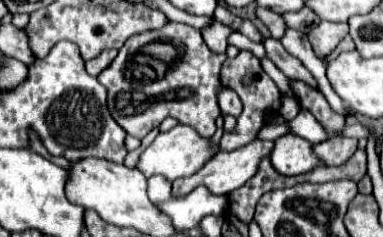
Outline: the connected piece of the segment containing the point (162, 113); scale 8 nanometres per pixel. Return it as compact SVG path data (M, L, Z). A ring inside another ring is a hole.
M168 21L162 29L152 29L130 37L118 51L116 59L98 75L98 81L108 89L108 109L114 121L130 135L144 139L166 117L174 117L178 123L192 125L202 137L212 137L216 131L216 117L220 115L216 91L220 89L220 67L226 61L226 53L214 53L204 43L198 29Z

